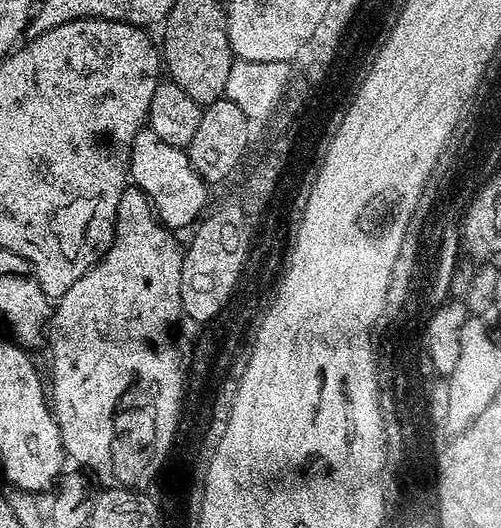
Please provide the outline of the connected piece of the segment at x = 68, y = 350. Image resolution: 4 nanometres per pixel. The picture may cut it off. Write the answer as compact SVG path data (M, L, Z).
M128 189L123 192L121 202L119 202L119 212L115 218L115 239L111 246L107 248L103 258L92 266L90 271L86 271L81 278L73 281L73 285L62 297L57 300L53 307L53 314L49 320L50 335L49 347L51 343L51 379L49 375L49 395L53 400L53 414L55 420L59 422L59 432L63 438L63 450L68 456L71 455L79 463L84 463L87 467L95 470L95 475L100 480L107 481L107 427L113 426L113 421L117 414L117 408L121 400L128 394L131 383L136 380L159 379L159 387L179 387L179 359L175 359L175 353L179 349L176 341L171 340L171 326L178 319L184 318L183 302L181 301L181 269L183 268L184 248L179 247L179 243L174 239L172 228L163 226L159 222L159 216L154 207L151 206L150 199L138 189Z

